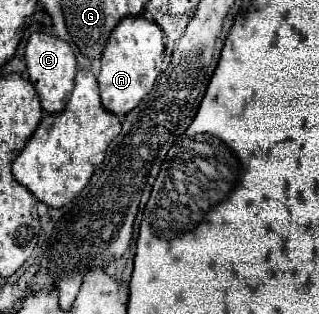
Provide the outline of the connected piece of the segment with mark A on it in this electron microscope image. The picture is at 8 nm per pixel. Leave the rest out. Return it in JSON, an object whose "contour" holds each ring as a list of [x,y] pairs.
{"contour":[[[143,16],[123,18],[113,30],[101,56],[101,72],[97,76],[97,82],[101,90],[103,108],[115,116],[127,114],[133,108],[137,108],[137,104],[155,86],[155,80],[161,70],[161,62],[163,62],[163,52],[165,52],[163,32],[155,22]]]}

